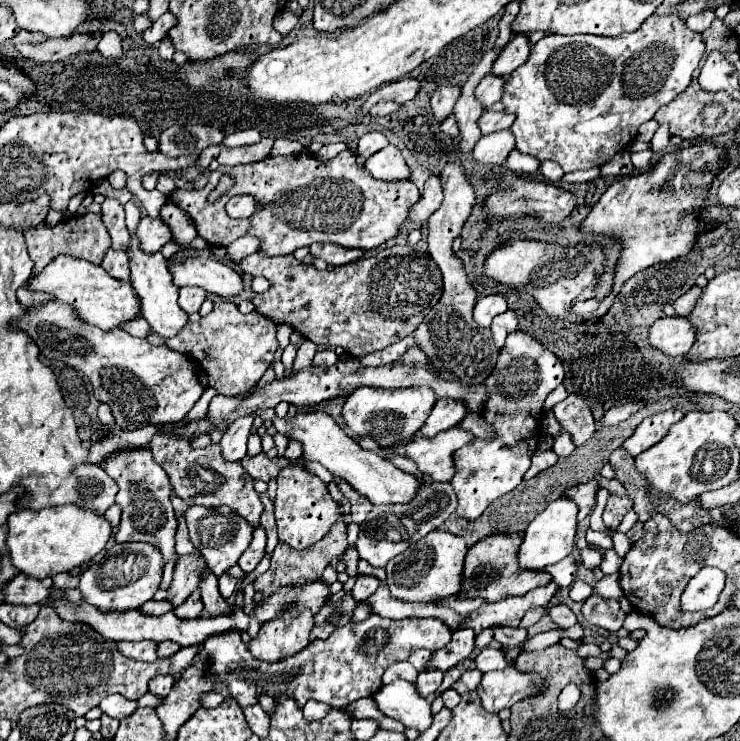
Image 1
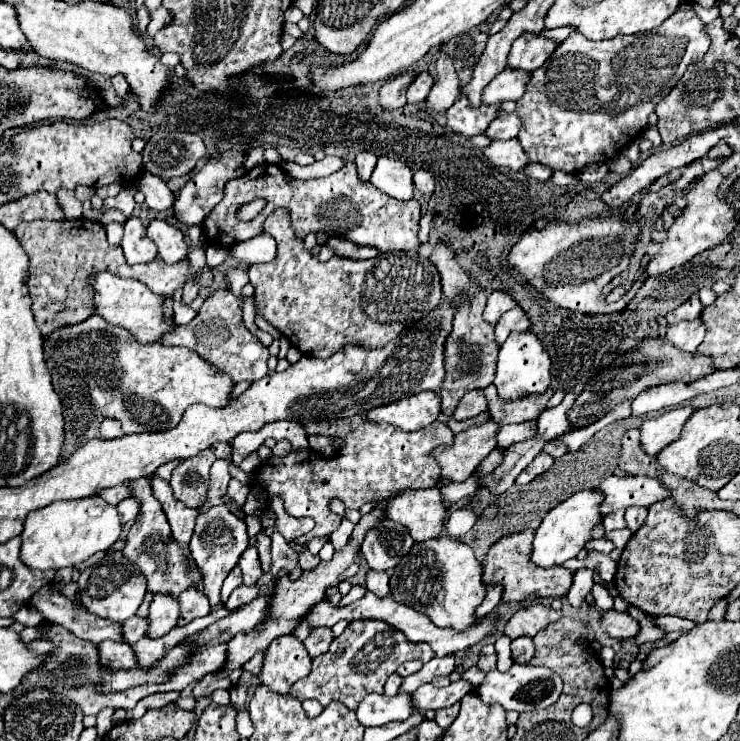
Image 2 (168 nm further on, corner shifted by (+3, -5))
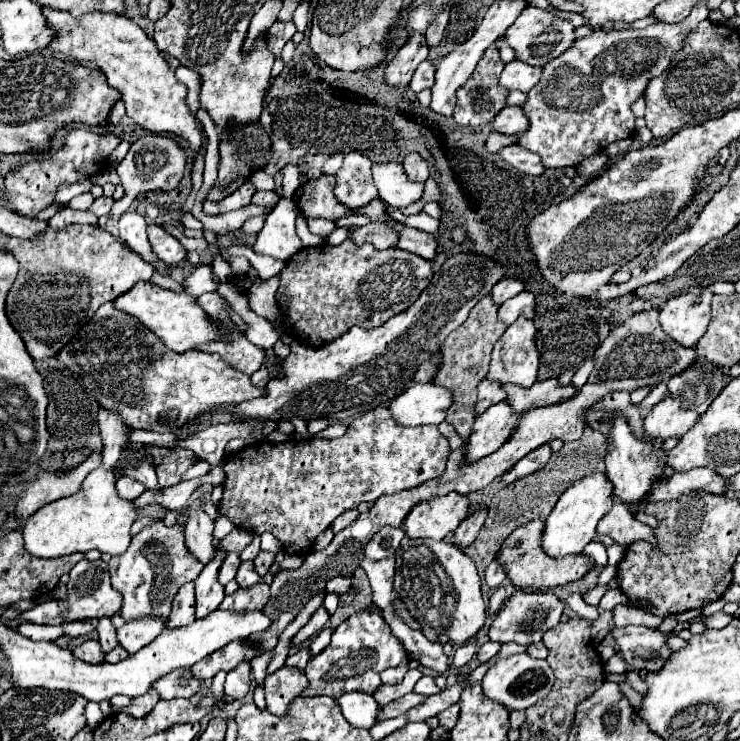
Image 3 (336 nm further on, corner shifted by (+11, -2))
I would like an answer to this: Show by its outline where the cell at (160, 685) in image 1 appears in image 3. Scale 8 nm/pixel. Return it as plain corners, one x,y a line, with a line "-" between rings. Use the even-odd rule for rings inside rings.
149,690
149,694
143,694
141,698
135,698
131,706
123,708
123,712
131,714
131,716
145,716
145,714
149,714
149,712
153,710
153,706
155,706
157,702
159,702
157,692
155,692
155,690

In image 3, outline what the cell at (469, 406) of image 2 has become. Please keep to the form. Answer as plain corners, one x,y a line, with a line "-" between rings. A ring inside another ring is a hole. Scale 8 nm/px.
485,378
485,380
479,384
479,402
477,402
477,406
475,406
475,408
477,408
477,414
485,412
489,406
493,406
493,404
505,400
505,398
507,398
507,392
505,392
503,384

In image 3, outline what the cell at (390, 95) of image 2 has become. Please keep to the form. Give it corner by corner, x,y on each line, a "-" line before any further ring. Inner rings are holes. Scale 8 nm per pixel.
411,34
407,38
407,42
403,44
403,48
395,54
395,58
385,66
385,78
391,86
399,86
399,88
407,88
411,82
411,76
415,72
415,68
427,60
429,54
429,46
425,42
423,34

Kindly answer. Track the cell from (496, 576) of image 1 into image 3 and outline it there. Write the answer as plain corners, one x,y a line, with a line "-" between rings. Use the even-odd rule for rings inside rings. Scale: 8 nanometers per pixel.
539,518
531,520
525,526
517,528
505,540
505,546
501,546
499,562
503,564
507,578
515,584
515,588
531,588
531,586
533,588
557,588
557,586
563,586
563,584
583,578
593,568
593,560
585,554
573,554
573,556
565,556
565,558
547,556
541,548
543,530
545,530
543,520
539,520

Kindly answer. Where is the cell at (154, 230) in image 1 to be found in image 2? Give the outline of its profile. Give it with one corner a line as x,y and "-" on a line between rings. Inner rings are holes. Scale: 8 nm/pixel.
153,219
147,225
147,237
157,245
159,257
165,263
177,263
187,257
187,243
183,239
183,233
167,221

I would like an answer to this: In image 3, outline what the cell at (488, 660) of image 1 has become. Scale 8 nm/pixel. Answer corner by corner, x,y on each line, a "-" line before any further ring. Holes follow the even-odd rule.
489,640
489,642
485,642
485,644
481,646
477,658
479,658
481,662
487,662
487,660
491,660
499,650
501,650
501,642
491,642
491,640

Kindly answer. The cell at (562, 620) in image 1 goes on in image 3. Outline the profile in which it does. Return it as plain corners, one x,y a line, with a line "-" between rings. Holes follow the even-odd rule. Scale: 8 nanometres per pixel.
515,590
503,602
503,606
499,608
499,612
497,612
497,616
495,616
495,620
493,620
491,628
489,628
489,638
491,640
503,638
503,640
497,640
497,642
503,642
503,644
505,642
515,642
515,644
521,644
521,646
537,644
547,630
551,630
553,626
559,624
561,612
563,612
563,602
555,594
551,594
551,592

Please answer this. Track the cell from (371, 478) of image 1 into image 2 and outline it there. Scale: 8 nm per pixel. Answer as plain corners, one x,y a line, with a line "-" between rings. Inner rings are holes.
403,489
389,499
375,501
375,507
385,505
389,519
405,525
415,541
427,541
441,533
447,509
441,503
441,493
433,489

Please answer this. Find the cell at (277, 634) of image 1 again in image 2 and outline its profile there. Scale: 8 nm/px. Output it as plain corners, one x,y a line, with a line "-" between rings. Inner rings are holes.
293,635
271,641
261,667
261,683
277,693
289,693
291,685
311,671
311,657
305,645

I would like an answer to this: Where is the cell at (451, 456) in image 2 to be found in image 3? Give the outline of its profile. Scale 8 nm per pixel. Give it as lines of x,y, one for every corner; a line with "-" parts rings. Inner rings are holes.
505,400
477,416
473,434
469,438
469,444
465,446
469,462
477,462
477,458
485,458
493,454
493,450
499,450
509,440
513,428
517,428
521,416
523,412
513,412
509,402

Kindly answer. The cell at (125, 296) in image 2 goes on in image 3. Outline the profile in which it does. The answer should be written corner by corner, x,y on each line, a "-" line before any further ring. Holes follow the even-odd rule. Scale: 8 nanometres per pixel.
139,282
133,290
129,290
127,294
121,294
121,298
115,300
115,306
139,318
145,326
149,326
149,330
153,330
161,338
161,342
169,350
177,354
185,354
197,348
199,344
229,340
229,332
221,324
217,324
213,318
209,318
209,314
195,302
195,298
185,292
173,292
161,286
153,286
149,282

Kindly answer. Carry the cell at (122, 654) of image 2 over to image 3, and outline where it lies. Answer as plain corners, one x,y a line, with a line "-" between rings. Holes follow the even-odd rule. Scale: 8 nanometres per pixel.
85,640
81,646
77,646
73,650
73,654
75,654
75,658
81,658
87,664
95,664
95,662
103,662
105,660
97,640

